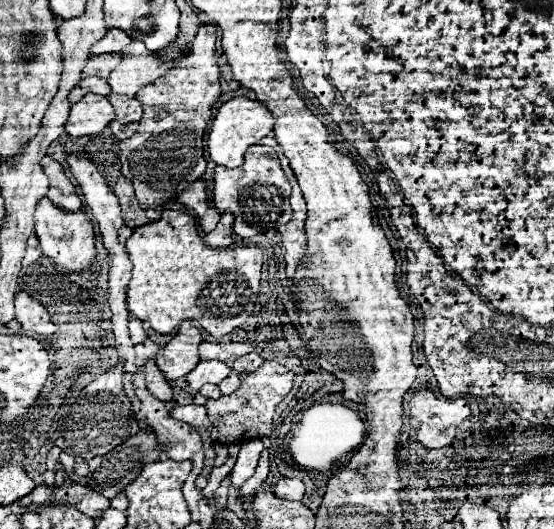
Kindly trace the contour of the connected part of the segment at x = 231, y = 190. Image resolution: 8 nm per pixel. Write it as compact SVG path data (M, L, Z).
M263 144L251 146L245 154L245 162L235 170L223 166L215 168L215 188L213 188L215 208L231 214L239 212L239 220L235 220L233 230L243 240L253 238L257 234L265 234L267 230L279 228L285 222L289 222L293 218L289 196L291 196L291 184L281 170L277 152L269 146Z

